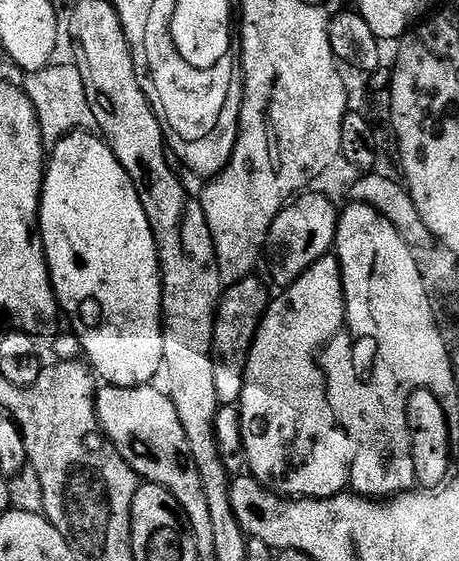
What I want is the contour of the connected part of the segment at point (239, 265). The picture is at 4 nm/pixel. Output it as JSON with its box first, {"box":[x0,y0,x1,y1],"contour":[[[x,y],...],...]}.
{"box":[198,101,297,286],"contour":[[[242,101],[239,133],[232,157],[216,177],[207,182],[204,194],[198,197],[212,243],[216,248],[216,263],[220,266],[220,280],[225,286],[253,276],[256,260],[261,260],[268,243],[272,220],[297,196],[292,185],[284,185],[284,177],[276,177],[272,169],[272,141],[260,129],[260,105]]]}

